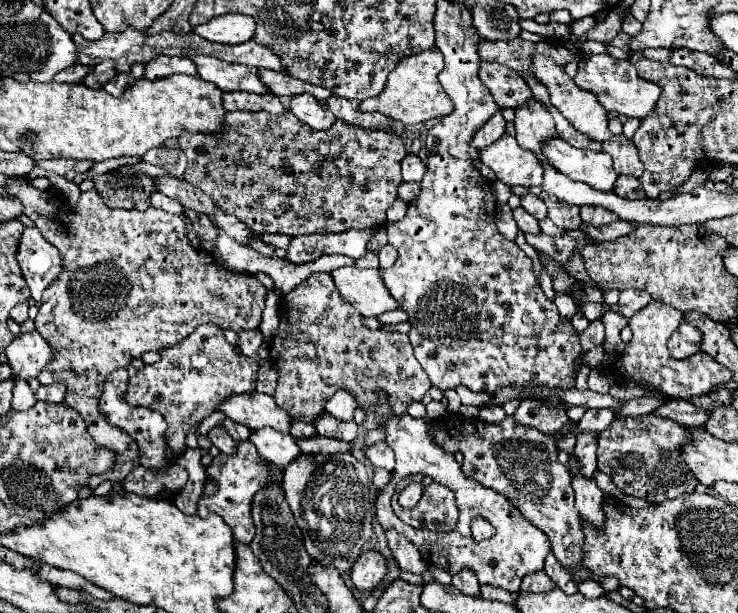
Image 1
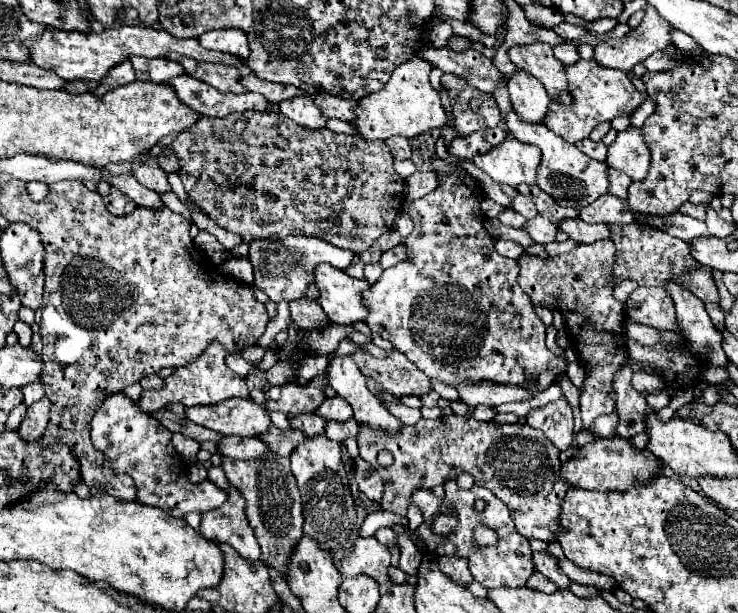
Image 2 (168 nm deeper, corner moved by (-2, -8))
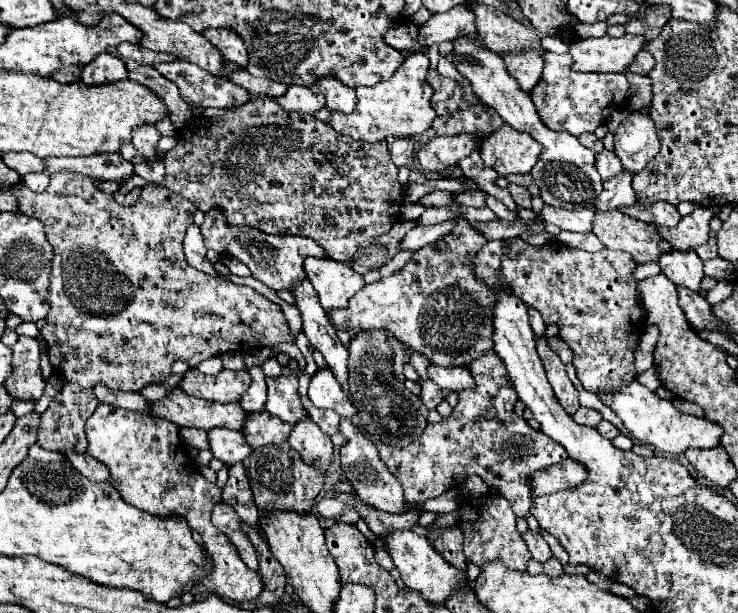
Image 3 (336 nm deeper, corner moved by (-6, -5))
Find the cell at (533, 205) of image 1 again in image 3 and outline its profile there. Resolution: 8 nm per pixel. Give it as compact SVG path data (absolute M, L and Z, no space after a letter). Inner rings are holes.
M508 185L508 191L510 191L510 195L514 197L516 205L530 209L530 201L532 201L532 195L530 195L530 193L528 193L524 187L520 187L520 185Z

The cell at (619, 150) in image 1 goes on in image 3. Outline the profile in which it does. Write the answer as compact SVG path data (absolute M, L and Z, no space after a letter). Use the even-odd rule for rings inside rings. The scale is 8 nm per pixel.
M632 113L614 135L614 153L630 173L642 171L660 151L660 139L654 129L654 121L648 115Z

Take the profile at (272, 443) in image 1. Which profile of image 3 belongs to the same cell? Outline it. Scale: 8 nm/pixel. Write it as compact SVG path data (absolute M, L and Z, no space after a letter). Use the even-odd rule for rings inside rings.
M210 429L208 431L210 451L214 453L216 459L220 459L228 467L240 463L252 453L252 447L244 441L242 435L244 435L242 431L232 429Z

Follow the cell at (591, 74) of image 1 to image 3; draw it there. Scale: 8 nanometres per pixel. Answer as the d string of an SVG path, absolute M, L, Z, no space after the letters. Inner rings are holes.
M544 53L544 71L542 79L536 85L536 89L530 93L532 101L536 103L540 119L554 131L566 131L574 137L580 137L582 133L594 131L600 123L606 123L608 115L618 109L618 105L626 103L628 99L628 89L630 83L624 73L578 73L572 69L572 57L566 55L556 55L556 53Z

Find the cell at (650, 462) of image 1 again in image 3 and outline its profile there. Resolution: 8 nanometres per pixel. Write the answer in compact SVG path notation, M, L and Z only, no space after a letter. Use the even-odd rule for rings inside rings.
M570 457L558 465L552 465L544 471L538 471L532 475L532 491L534 495L550 495L562 489L572 489L576 485L580 485L580 481L584 481L584 477L588 477L584 465L580 465L578 461L572 461Z

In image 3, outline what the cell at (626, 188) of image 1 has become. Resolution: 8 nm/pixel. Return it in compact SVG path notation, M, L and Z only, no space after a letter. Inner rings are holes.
M606 149L602 153L598 153L596 169L602 175L602 179L612 179L612 177L624 173L624 167L622 167L620 159L616 157L616 153L614 151L606 151Z

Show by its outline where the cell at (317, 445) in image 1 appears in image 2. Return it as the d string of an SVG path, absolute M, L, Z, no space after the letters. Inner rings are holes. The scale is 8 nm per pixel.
M270 426L264 434L260 434L260 440L276 454L280 456L290 456L296 444L304 438L302 432L296 430L280 430L276 426Z

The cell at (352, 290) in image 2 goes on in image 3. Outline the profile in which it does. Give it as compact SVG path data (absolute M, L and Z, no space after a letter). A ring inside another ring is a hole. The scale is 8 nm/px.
M306 257L304 269L308 281L314 285L320 297L320 305L324 311L348 307L348 301L356 295L356 291L360 291L366 285L362 275L358 275L348 263Z

